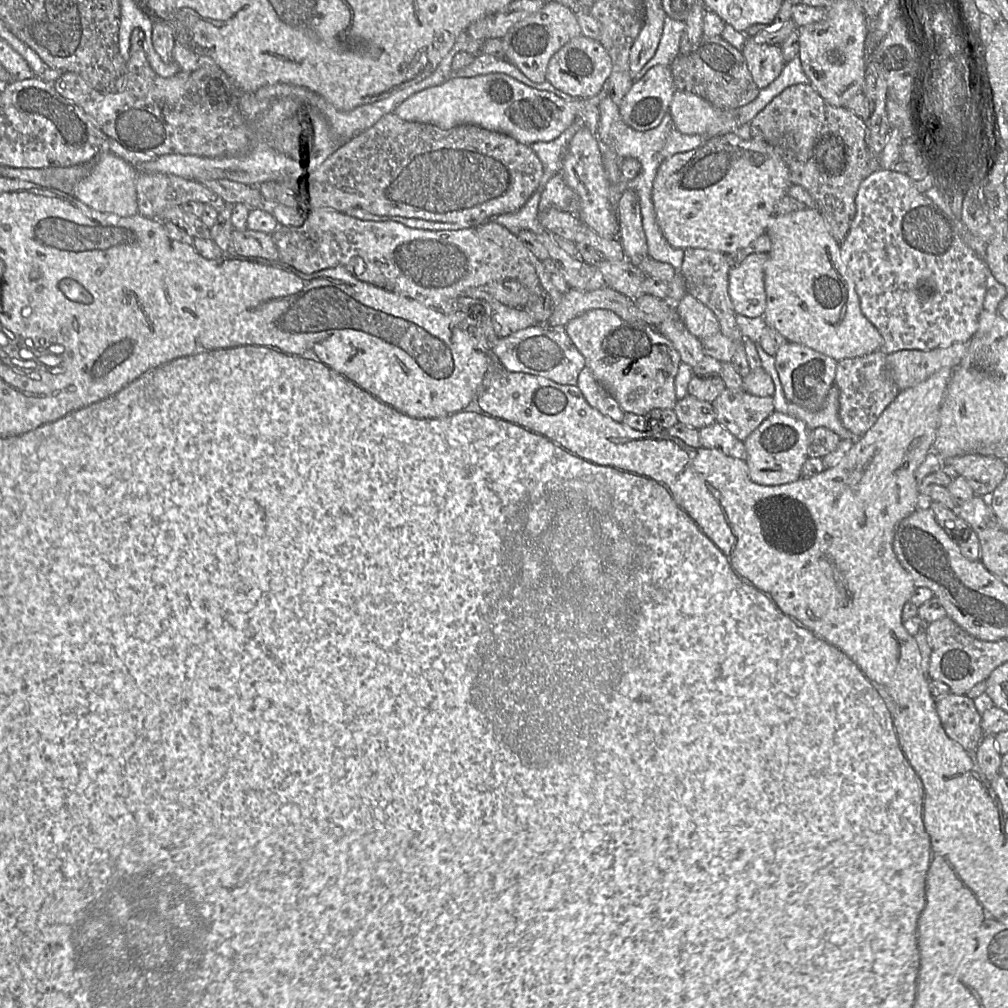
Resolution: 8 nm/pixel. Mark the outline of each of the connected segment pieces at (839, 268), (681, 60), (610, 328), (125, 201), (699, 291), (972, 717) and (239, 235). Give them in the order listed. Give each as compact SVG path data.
M817 208L774 216L768 228L771 250L765 265L766 309L763 316L767 326L788 342L797 343L835 359L837 362L862 357L879 351L883 338L863 315L855 284L840 254L840 242L831 234Z
M702 35L688 54L678 54L670 68L676 91L693 93L723 110L746 105L760 92L742 51L724 40L721 35L713 37Z
M606 309L589 310L565 326L565 331L578 351L585 358L586 367L596 381L616 399L625 413L648 415L653 409L673 409L678 401L675 392L675 377L681 358L671 341L643 321L628 322Z
M103 152L93 161L86 164L90 164L90 172L81 178L71 192L55 187L47 188L70 194L90 208L102 213L115 214L120 217L133 216L138 213L136 194L138 171L134 166L110 152Z
M705 249L684 250L683 262L678 273L684 278L687 294L708 307L716 316L720 333L729 339L744 343L741 331L735 321L735 311L728 293L731 267L726 255Z
M950 692L942 698L937 698L936 711L946 734L967 752L974 753L984 737L981 727L981 713L976 709L974 700L966 695Z
M233 229L231 242L237 255L278 260L278 250L270 234L249 229Z

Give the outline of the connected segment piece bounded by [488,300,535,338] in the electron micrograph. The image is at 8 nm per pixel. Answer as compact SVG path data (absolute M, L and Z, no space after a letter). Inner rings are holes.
M497 300L488 303L492 308L493 326L499 338L535 324L532 316L524 309L512 308Z

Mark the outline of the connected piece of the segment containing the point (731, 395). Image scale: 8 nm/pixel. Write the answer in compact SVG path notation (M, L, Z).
M725 389L711 403L716 422L741 441L775 411L773 397L758 397L740 390Z

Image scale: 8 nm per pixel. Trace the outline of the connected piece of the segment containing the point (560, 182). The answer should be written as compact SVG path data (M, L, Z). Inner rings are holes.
M561 172L554 174L540 193L539 220L540 215L551 208L579 216L579 197L566 184Z

